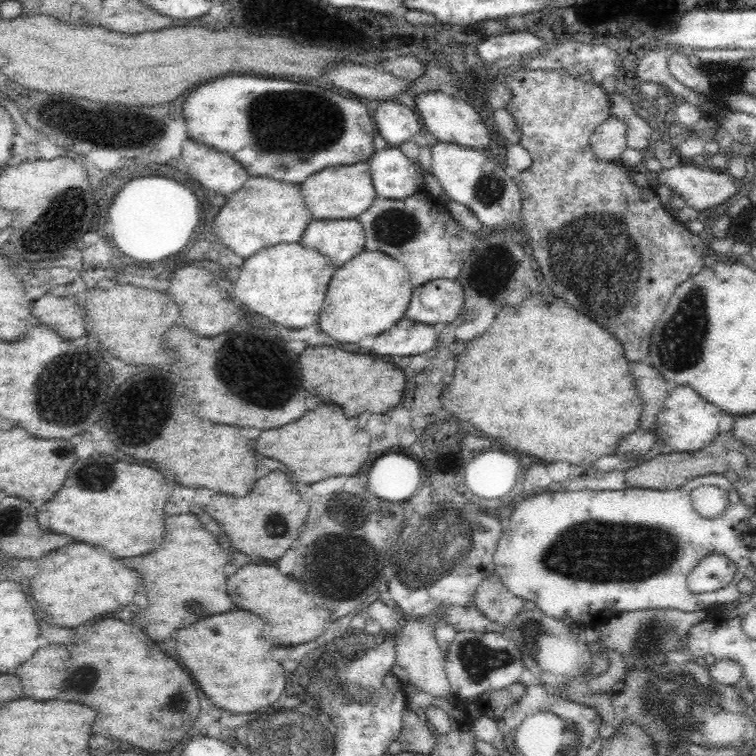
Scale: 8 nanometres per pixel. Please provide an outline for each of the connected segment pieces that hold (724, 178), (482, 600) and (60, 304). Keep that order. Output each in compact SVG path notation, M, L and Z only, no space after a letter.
M684 163L656 173L658 184L666 184L697 211L714 208L738 192L735 179L725 171L711 167L700 169Z
M495 572L481 583L474 593L473 603L488 619L508 626L524 608L524 599L510 593Z
M47 293L34 302L32 314L62 338L76 340L86 335L88 326L86 318L81 318L76 312L76 305L77 299Z

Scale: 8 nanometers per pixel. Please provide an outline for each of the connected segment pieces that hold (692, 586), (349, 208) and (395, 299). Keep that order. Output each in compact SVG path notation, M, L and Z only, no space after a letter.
M710 553L688 574L687 587L694 593L717 591L736 580L737 567L721 553Z
M368 160L348 166L330 166L298 184L313 220L344 220L360 216L377 197Z
M364 249L334 272L318 324L322 332L340 342L378 336L405 318L413 290L409 270L401 262L385 252Z

